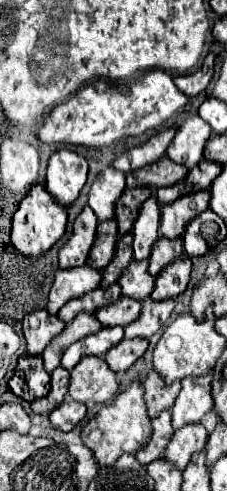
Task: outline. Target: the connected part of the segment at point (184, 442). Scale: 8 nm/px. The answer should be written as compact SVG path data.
M201 422L175 430L175 436L171 438L171 442L165 450L165 458L169 462L173 462L179 470L185 470L191 456L205 448L207 436L209 436L209 432L205 430L205 426Z

